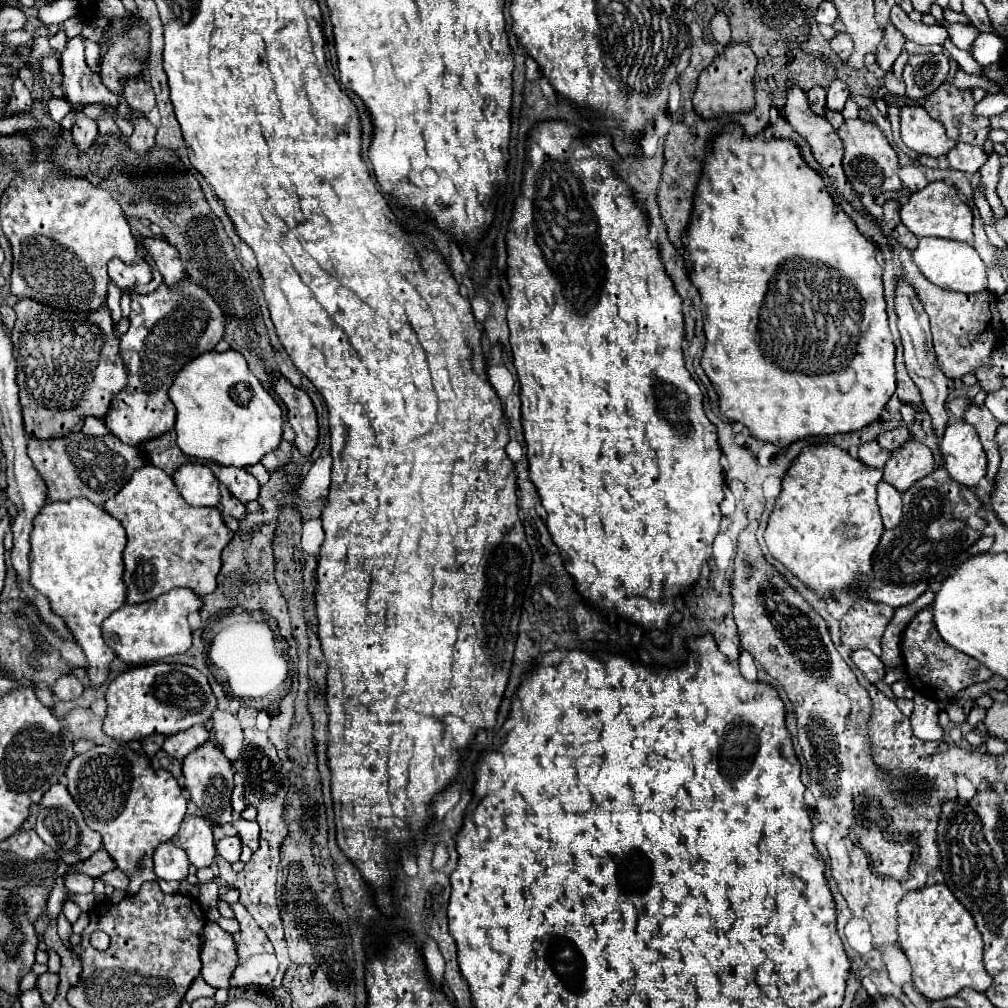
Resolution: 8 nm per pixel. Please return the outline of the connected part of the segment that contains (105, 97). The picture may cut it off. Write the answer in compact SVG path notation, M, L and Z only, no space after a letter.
M81 34L67 40L67 46L61 54L61 76L63 94L69 102L117 104L117 94L109 94L109 90L105 90L101 84L99 74L91 72L85 64L85 42Z

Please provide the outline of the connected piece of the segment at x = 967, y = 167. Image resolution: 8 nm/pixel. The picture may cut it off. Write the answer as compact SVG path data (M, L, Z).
M957 144L955 148L947 152L947 160L949 160L949 168L961 170L967 174L975 174L985 164L987 156L983 148L969 146L969 144Z

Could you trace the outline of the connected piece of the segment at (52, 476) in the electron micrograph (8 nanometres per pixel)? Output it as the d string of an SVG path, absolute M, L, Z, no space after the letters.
M77 432L61 440L39 440L29 438L27 452L33 460L35 470L47 484L47 496L51 502L67 502L73 498L87 498L97 506L103 506L113 498L131 478L131 474L145 464L135 446L123 444L117 436L89 436Z

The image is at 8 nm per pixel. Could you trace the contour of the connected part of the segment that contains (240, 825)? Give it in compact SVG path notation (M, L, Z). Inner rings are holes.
M235 820L233 826L237 828L241 840L245 846L249 846L253 852L259 850L259 824L249 820Z

